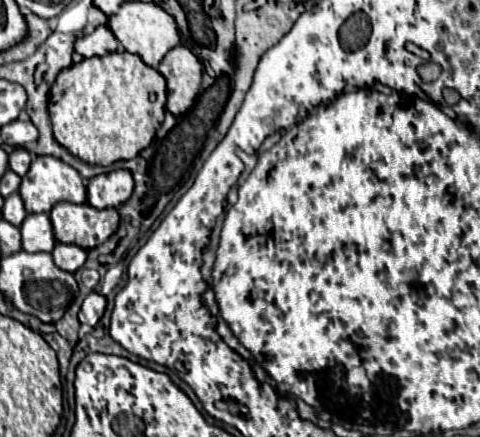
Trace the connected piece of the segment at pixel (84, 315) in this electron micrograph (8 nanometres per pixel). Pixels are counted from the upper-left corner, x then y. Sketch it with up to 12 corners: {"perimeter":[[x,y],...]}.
{"perimeter":[[91,292],[79,310],[79,322],[95,326],[105,298]]}

